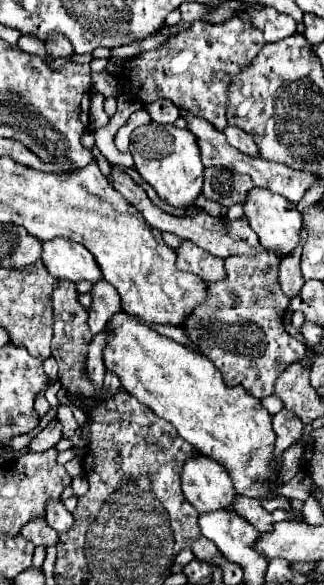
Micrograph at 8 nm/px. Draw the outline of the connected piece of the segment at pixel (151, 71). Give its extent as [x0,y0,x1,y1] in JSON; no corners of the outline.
[122,17,264,131]

